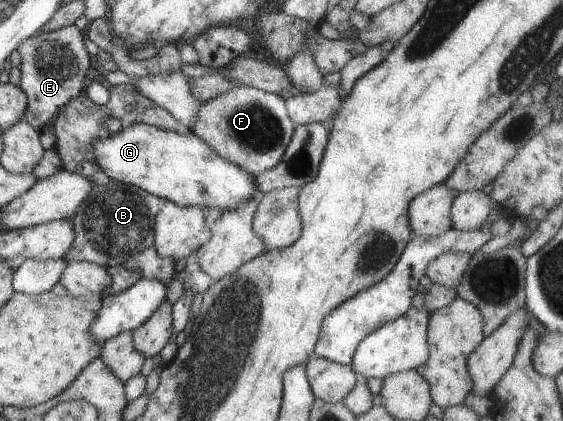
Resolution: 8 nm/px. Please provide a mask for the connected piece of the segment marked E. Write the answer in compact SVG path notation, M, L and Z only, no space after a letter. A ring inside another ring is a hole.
M73 24L46 34L38 31L17 47L22 59L19 87L27 97L24 120L36 130L51 123L58 111L84 90L86 77L92 74L85 39L86 31L80 31Z

